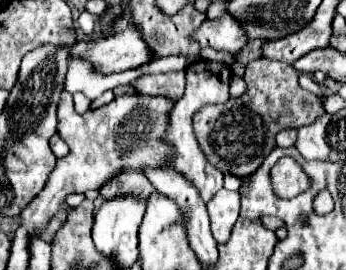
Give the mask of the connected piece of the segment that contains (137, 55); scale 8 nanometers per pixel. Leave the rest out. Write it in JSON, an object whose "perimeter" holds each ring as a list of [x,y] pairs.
{"perimeter":[[[129,24],[125,32],[101,40],[77,42],[75,46],[71,46],[69,54],[71,58],[87,60],[93,66],[93,70],[101,74],[131,70],[151,60],[151,52],[143,42],[141,30],[133,24]]]}

